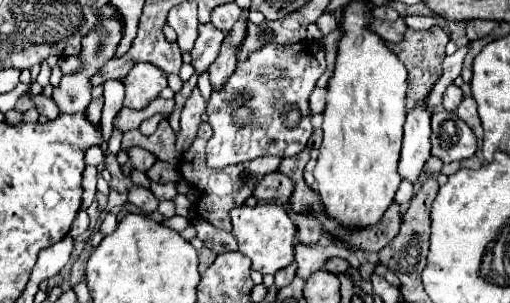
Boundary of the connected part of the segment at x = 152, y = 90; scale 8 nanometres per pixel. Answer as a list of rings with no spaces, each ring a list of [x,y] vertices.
[[[135,64],[125,78],[123,106],[141,110],[167,86],[167,74],[153,64]]]

